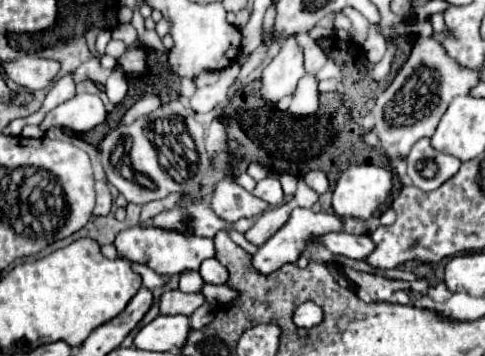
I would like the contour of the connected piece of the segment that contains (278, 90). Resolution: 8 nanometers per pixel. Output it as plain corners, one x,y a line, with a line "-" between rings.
288,37
282,43
280,53
262,69
260,93
258,97
270,105
278,103
282,97
292,95
296,91
298,81
304,75
304,59
302,51
296,45
294,37

